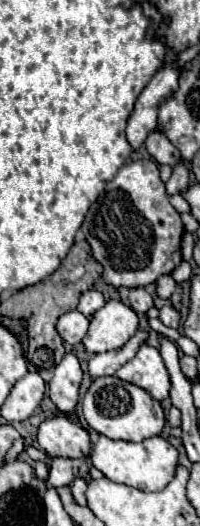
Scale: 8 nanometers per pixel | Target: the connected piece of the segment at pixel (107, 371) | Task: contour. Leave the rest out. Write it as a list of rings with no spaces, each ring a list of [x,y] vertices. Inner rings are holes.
[[[137,331],[129,341],[127,345],[119,347],[119,349],[111,349],[111,351],[105,351],[105,353],[97,353],[91,357],[89,361],[89,373],[91,377],[103,377],[103,375],[115,375],[115,371],[127,363],[129,359],[135,357],[135,351],[139,351],[139,347],[143,343],[147,343],[149,339],[149,333],[147,331]]]

